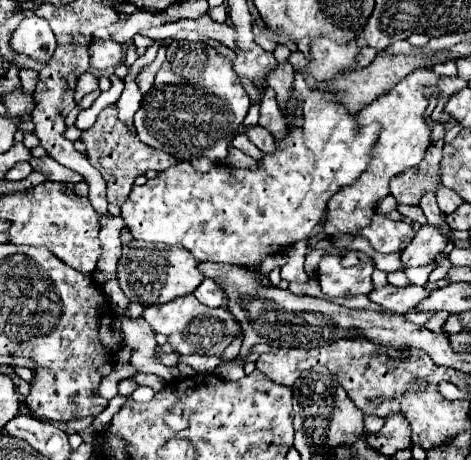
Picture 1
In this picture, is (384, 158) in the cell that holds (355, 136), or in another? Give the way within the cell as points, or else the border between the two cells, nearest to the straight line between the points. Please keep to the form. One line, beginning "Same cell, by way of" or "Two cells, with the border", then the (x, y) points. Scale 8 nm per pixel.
Two cells, with the border (338, 192), (343, 186), (354, 184), (355, 180), (367, 169), (369, 162), (373, 159), (379, 134), (383, 131), (380, 122), (358, 123), (358, 112)

